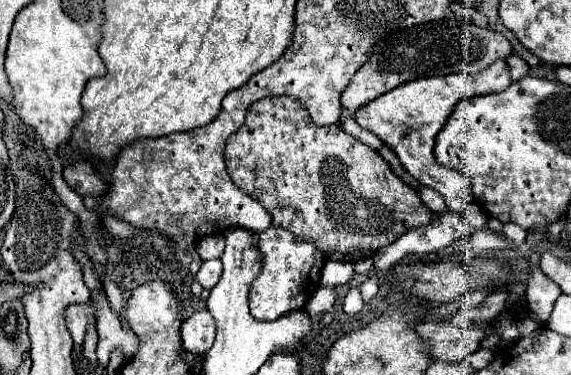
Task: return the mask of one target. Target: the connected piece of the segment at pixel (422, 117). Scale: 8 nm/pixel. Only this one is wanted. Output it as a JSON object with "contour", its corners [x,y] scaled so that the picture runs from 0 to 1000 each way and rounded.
{"contour":[[[870,160],[849,187],[835,197],[786,197],[786,203],[751,203],[751,208],[734,208],[723,219],[709,219],[671,256],[660,256],[657,267],[643,272],[622,299],[622,325],[653,352],[657,363],[667,368],[671,384],[678,384],[695,421],[702,427],[706,448],[734,480],[741,496],[758,501],[779,528],[783,560],[807,571],[818,544],[828,539],[825,517],[825,491],[811,464],[793,459],[786,448],[772,448],[758,416],[758,384],[765,352],[776,341],[783,315],[790,309],[790,293],[821,256],[842,256],[842,251],[860,251],[860,245],[877,245],[895,224],[895,197],[888,181],[884,160]]]}

